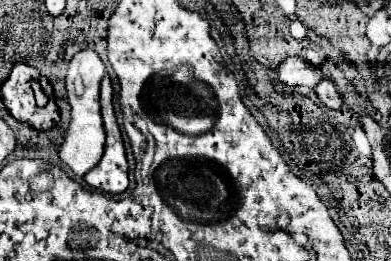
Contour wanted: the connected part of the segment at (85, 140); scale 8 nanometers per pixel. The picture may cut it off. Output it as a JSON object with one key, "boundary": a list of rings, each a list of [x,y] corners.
{"boundary":[[[80,50],[78,56],[72,58],[66,72],[66,92],[72,108],[72,122],[68,126],[64,142],[58,148],[58,156],[76,176],[84,176],[88,170],[92,170],[100,162],[104,152],[104,124],[98,102],[100,80],[104,74],[106,74],[106,66],[100,60],[100,56],[92,50]]]}

